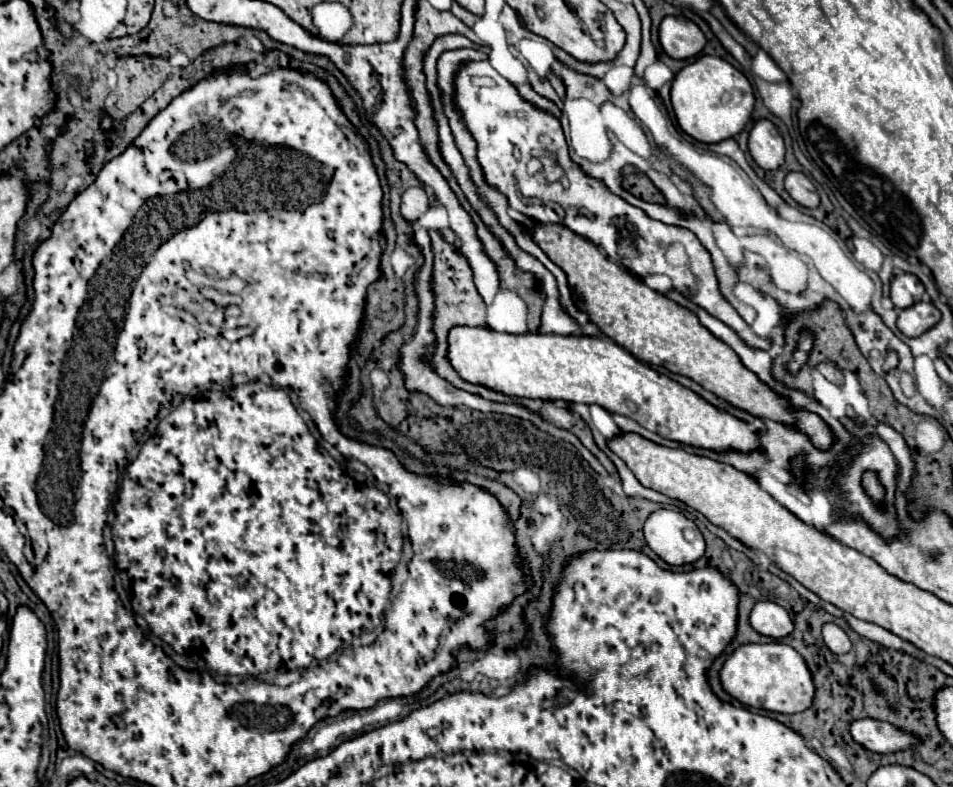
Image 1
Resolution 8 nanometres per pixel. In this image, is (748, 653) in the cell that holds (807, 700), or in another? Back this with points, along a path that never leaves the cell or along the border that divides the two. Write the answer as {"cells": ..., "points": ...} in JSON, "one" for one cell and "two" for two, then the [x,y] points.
{"cells":"one","points":[[779,677]]}

